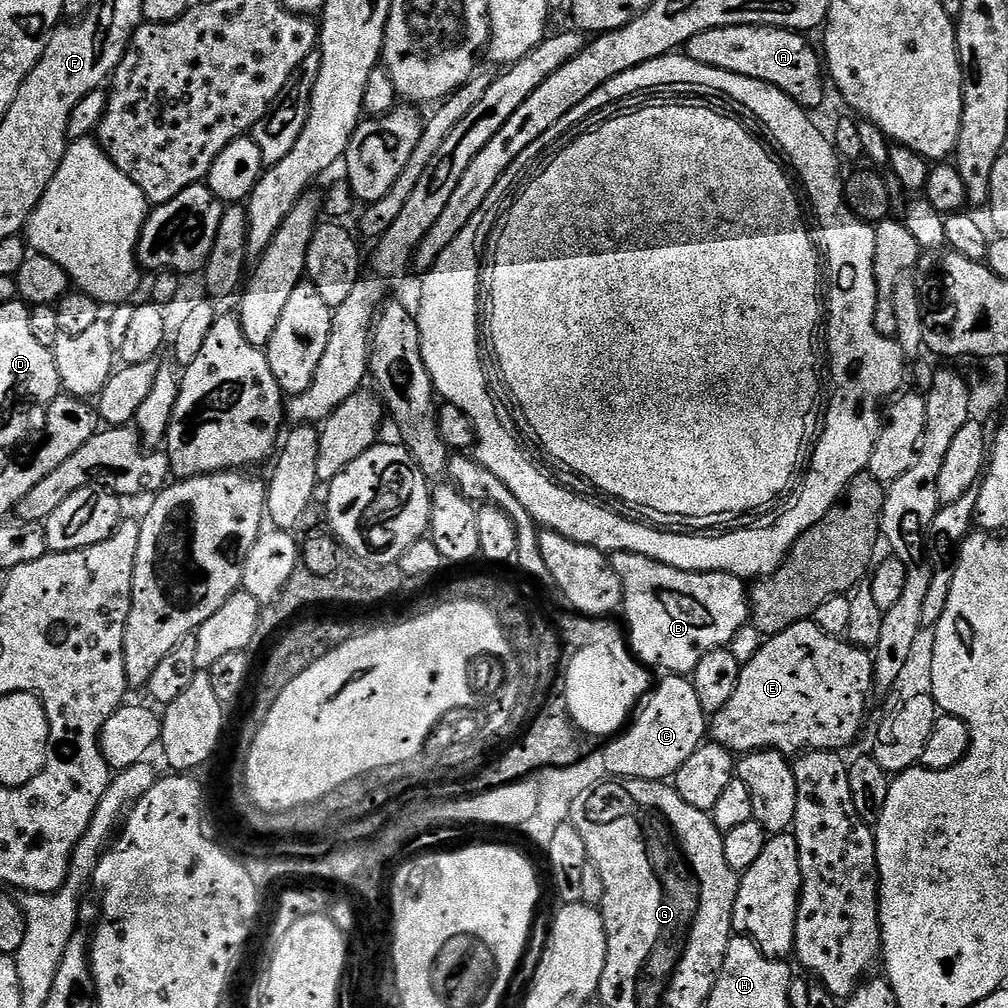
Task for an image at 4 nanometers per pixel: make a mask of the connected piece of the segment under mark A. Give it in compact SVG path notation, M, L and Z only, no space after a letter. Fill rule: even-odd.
M739 24L702 30L694 34L686 45L686 55L702 66L714 66L718 70L730 70L730 74L742 74L746 78L758 78L785 92L804 109L813 110L824 100L826 68L819 51L812 49L807 35L791 28L771 28L768 24Z

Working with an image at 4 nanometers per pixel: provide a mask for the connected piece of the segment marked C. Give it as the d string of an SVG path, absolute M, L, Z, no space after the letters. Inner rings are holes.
M671 674L663 677L664 681L657 683L651 689L650 695L643 701L640 713L635 713L634 719L611 741L612 745L604 752L604 768L612 778L627 778L629 780L667 781L675 777L676 771L694 754L694 750L706 740L706 714L702 710L702 702L698 702L698 694L694 690L691 679Z

